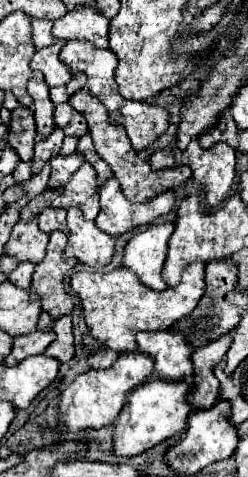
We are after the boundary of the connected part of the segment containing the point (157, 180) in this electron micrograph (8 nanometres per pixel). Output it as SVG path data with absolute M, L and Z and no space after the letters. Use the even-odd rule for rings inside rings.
M89 90L75 92L69 98L69 104L77 112L81 112L85 116L85 120L89 124L91 138L95 142L95 150L113 168L113 174L119 180L121 190L127 196L127 200L131 200L131 202L145 202L147 198L153 198L153 194L159 194L163 190L171 190L171 188L183 184L187 178L191 178L191 168L189 166L175 166L175 168L165 168L165 170L153 172L151 164L147 160L141 160L139 154L133 150L133 146L131 146L129 138L127 138L123 126L115 126L115 124L109 122L109 116L107 116L105 106L97 98L93 98Z

